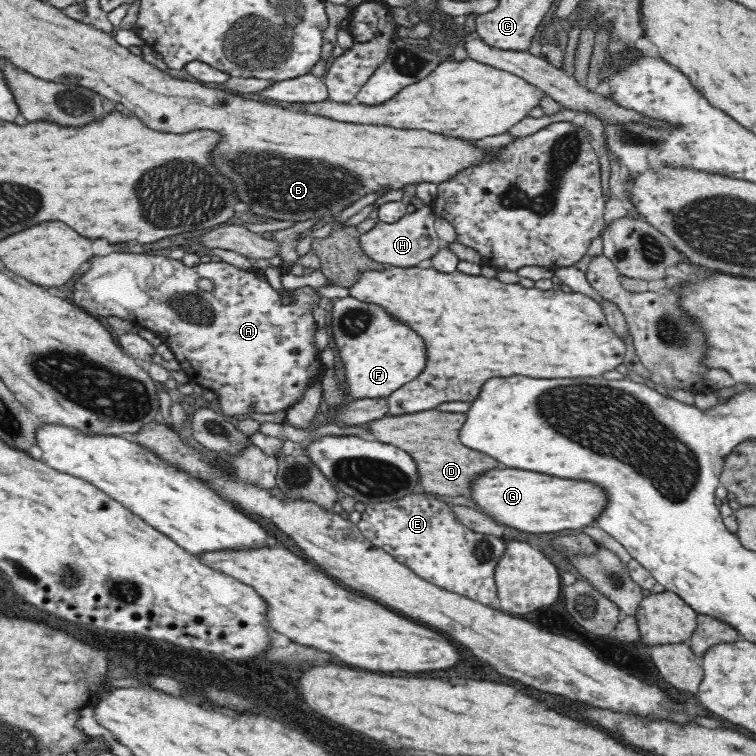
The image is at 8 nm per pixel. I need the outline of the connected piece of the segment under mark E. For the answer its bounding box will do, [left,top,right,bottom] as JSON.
[358,493,506,606]

